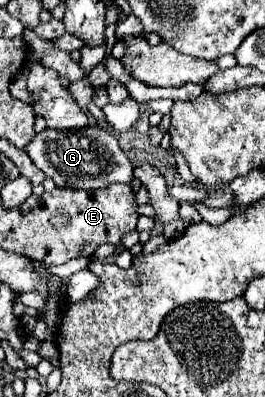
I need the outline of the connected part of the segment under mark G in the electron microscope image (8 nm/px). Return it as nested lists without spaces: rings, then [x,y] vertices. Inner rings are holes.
[[[86,126],[78,130],[50,130],[36,134],[36,138],[26,146],[32,162],[54,180],[58,188],[90,188],[100,190],[110,184],[130,184],[134,180],[132,166],[126,164],[126,154],[120,150],[116,138],[98,138],[98,136],[114,136],[102,126]],[[106,168],[114,168],[110,172]]]

